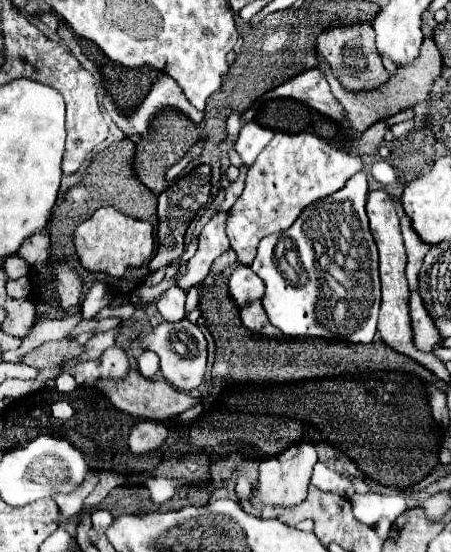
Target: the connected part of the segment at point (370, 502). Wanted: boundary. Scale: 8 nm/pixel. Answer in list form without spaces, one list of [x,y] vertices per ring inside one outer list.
[[[367,492],[367,494],[353,494],[349,498],[353,506],[353,516],[367,526],[373,526],[381,516],[387,516],[391,522],[407,510],[403,494],[377,494],[377,492]]]

